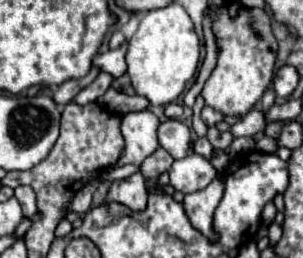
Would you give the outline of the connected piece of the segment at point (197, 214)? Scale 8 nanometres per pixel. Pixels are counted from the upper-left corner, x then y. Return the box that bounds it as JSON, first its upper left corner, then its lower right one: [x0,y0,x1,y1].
[184,178,224,242]

